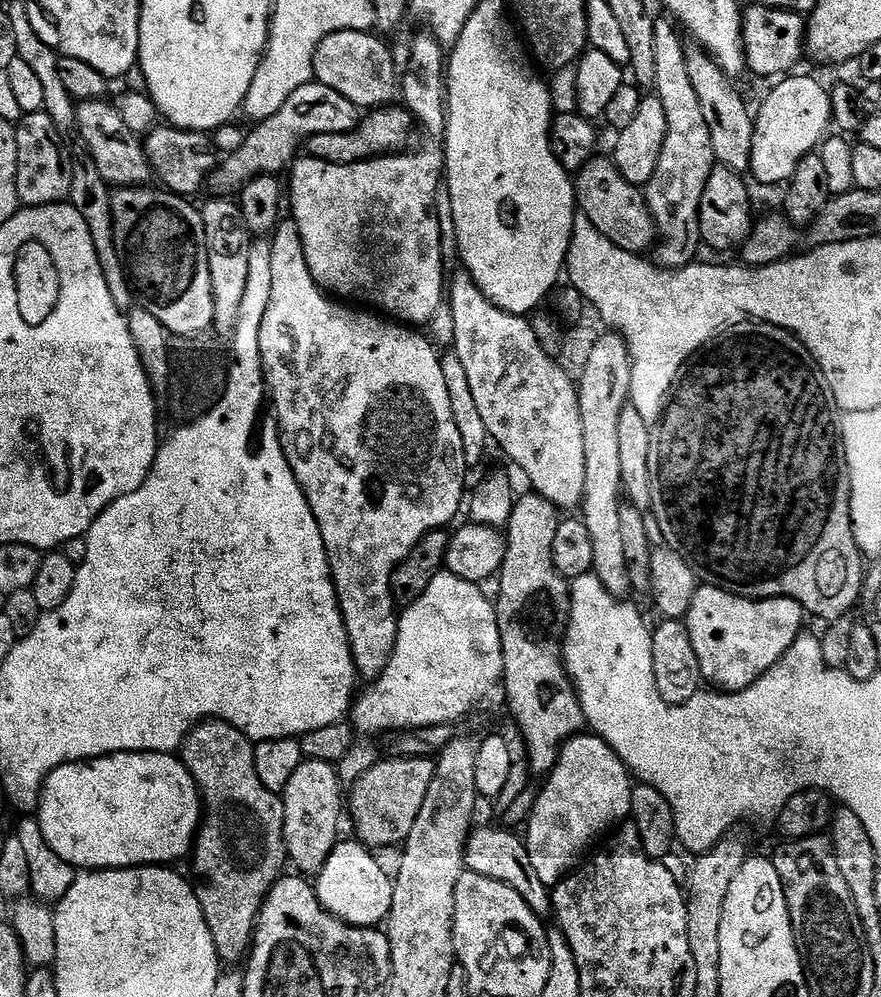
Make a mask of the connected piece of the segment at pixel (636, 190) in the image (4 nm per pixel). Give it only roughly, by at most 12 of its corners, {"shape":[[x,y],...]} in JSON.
{"shape":[[611,159],[575,177],[579,211],[614,246],[657,243],[645,193]]}

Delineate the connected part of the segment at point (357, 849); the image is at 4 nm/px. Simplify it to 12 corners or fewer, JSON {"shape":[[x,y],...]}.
{"shape":[[339,841],[314,882],[332,916],[379,927],[393,877],[360,841]]}

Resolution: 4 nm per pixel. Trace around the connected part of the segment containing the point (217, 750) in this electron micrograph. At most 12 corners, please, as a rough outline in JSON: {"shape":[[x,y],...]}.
{"shape":[[214,719],[182,759],[200,789],[200,905],[239,965],[285,871],[284,801]]}

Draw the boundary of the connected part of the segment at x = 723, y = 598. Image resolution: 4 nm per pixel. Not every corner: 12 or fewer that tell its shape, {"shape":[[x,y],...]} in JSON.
{"shape":[[700,586],[686,617],[701,677],[748,688],[802,634],[790,597]]}

